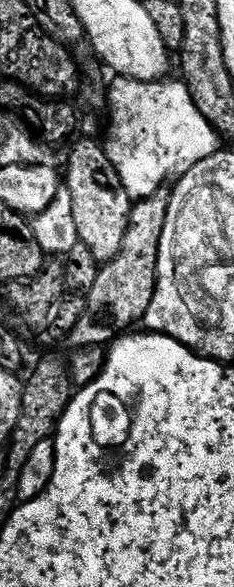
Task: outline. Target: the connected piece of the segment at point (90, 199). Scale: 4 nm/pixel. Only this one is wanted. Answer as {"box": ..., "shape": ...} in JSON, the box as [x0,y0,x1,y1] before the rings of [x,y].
{"box":[65,139,133,264],"shape":[[[78,139],[70,144],[71,152],[67,155],[65,190],[73,197],[73,217],[77,220],[80,243],[84,243],[89,253],[93,253],[93,257],[104,264],[117,257],[121,250],[125,231],[129,229],[133,200],[108,157],[106,146],[95,139]]]}

